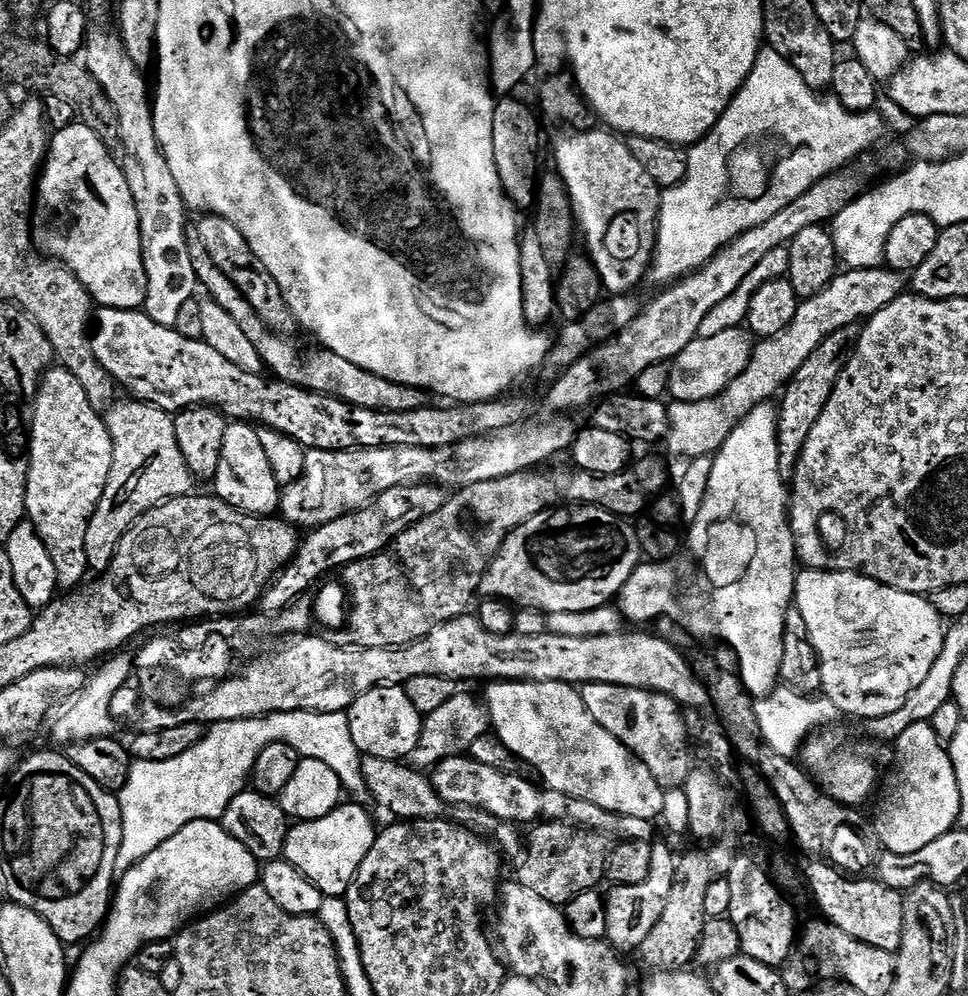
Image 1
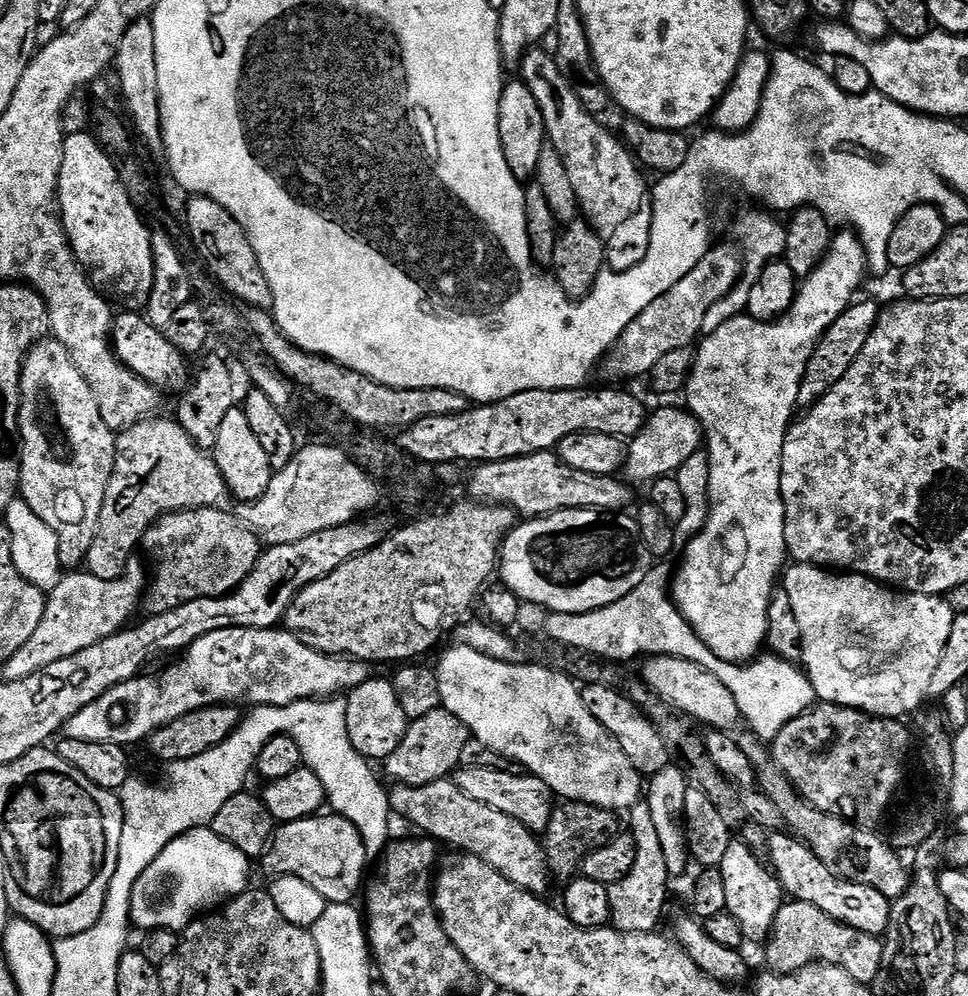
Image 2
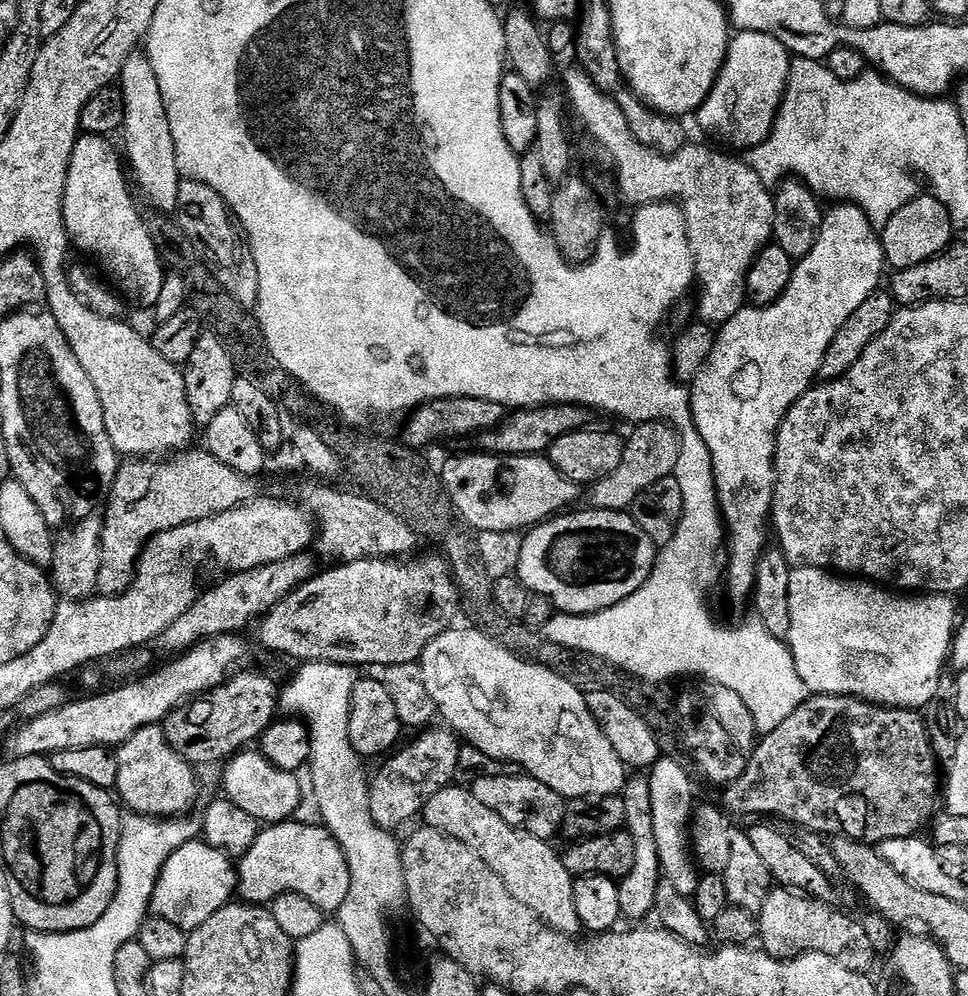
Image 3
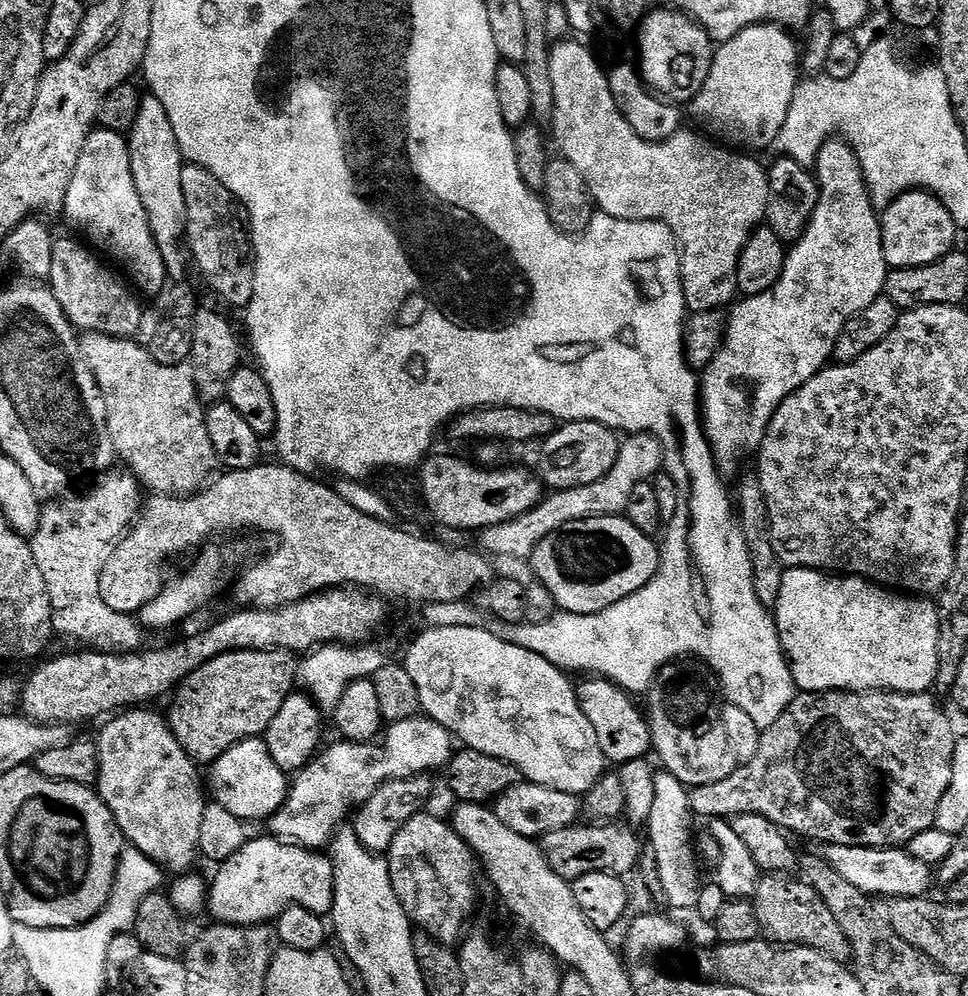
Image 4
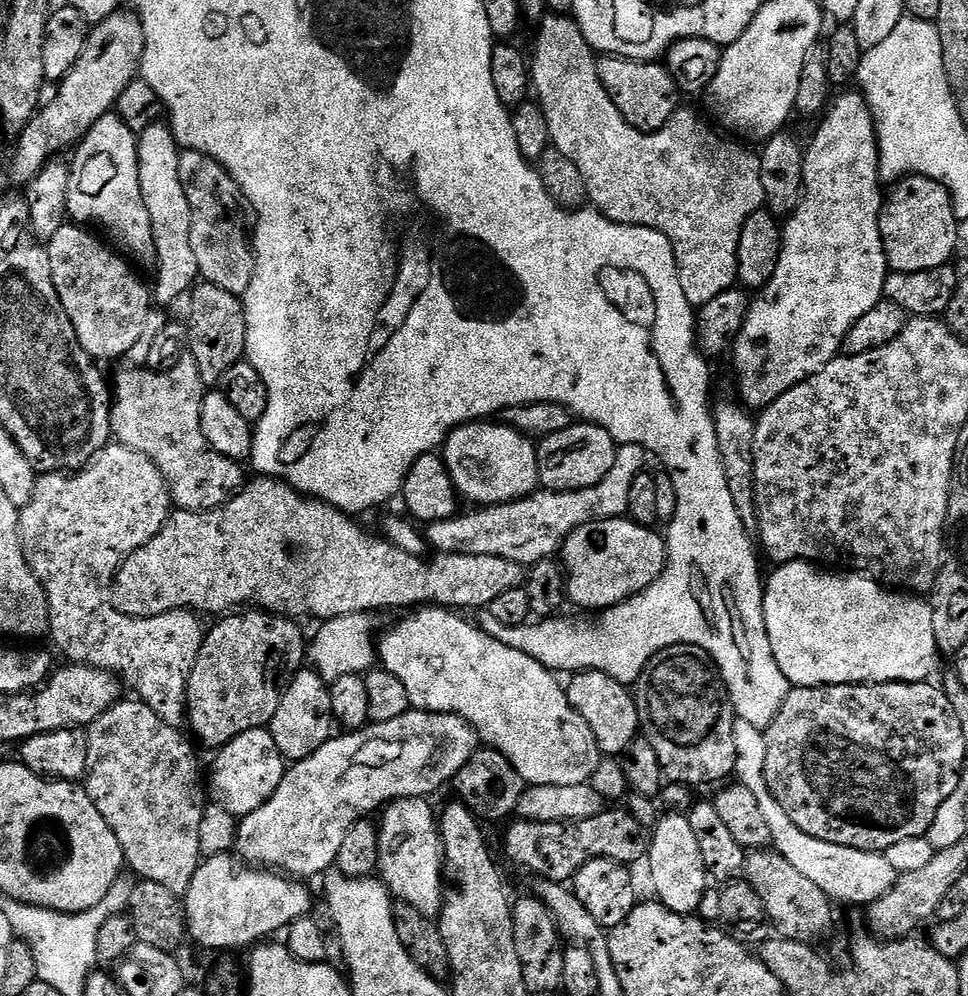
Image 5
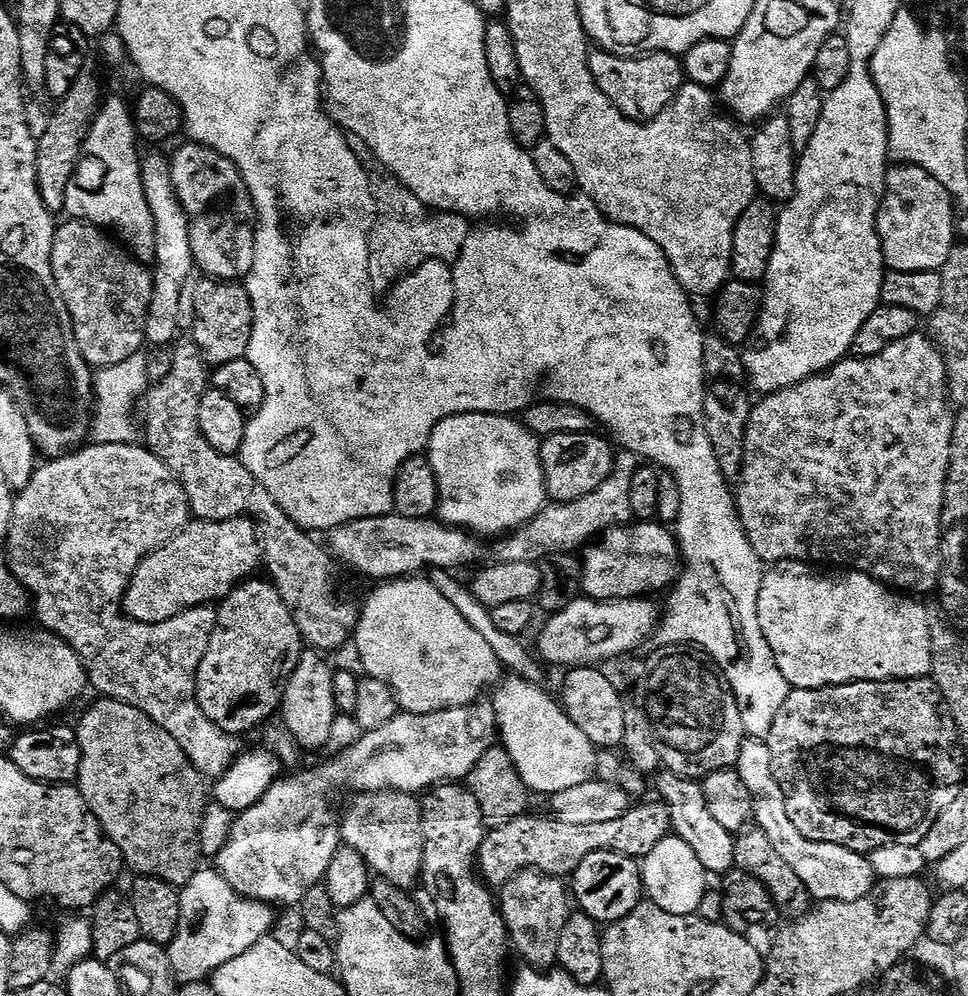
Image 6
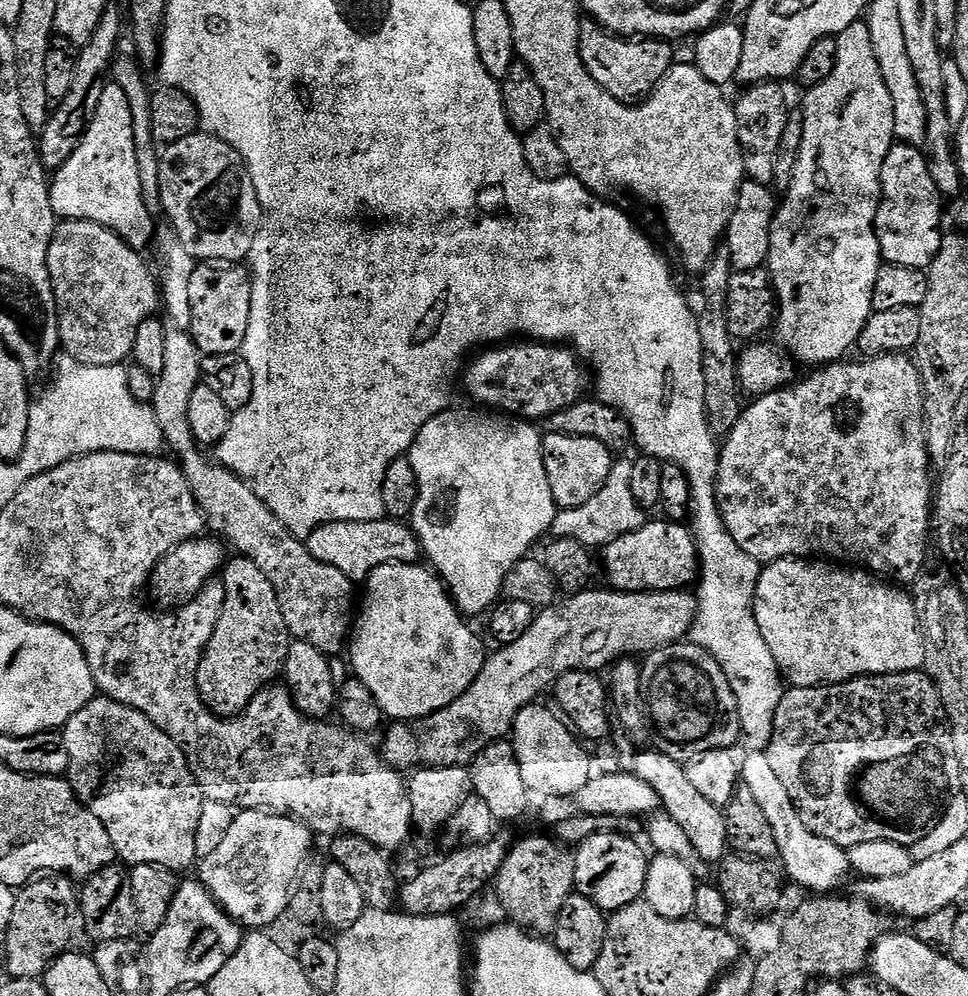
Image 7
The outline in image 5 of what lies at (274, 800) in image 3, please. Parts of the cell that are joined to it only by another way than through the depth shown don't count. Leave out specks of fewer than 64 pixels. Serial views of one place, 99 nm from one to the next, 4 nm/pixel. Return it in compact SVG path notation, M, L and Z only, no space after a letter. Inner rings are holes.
M255 728L240 734L217 751L211 774L208 774L208 790L213 801L237 818L249 816L264 805L281 785L286 771L286 761L274 743L267 728Z

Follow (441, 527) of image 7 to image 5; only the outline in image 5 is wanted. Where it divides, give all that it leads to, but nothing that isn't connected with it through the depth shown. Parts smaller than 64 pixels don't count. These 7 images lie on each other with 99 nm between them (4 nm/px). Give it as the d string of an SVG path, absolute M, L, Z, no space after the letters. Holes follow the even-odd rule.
M473 422L454 429L442 445L444 467L457 493L472 506L511 504L537 491L537 445L503 422Z

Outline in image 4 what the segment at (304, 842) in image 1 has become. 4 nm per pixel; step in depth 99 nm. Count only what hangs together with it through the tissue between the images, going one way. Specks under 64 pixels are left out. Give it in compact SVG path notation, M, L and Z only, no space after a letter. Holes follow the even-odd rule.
M271 834L260 836L257 840L256 837L248 839L242 846L242 850L238 850L238 854L234 854L229 860L223 861L217 868L220 869L217 870L216 877L211 877L210 880L206 912L207 915L212 915L211 919L213 921L222 924L268 924L269 922L275 921L276 917L282 914L282 910L286 910L291 904L306 906L306 910L310 910L319 916L327 917L334 906L334 870L332 869L331 859L323 851L305 848L293 842L285 842Z

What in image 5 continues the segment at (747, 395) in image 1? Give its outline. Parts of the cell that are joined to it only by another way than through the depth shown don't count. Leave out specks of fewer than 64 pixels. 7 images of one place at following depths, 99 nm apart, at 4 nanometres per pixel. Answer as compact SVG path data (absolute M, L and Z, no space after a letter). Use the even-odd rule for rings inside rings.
M622 444L616 449L614 466L610 466L610 474L598 482L598 486L587 488L581 492L549 492L537 490L522 500L513 501L511 504L496 504L484 506L479 510L468 510L463 514L457 514L449 520L439 520L437 524L427 525L426 540L435 551L440 554L490 554L490 558L506 558L510 562L518 562L525 566L531 566L543 560L555 557L564 546L567 538L578 526L586 526L595 520L618 520L628 515L628 503L630 502L630 485L634 478L638 478L640 472L645 471L646 453L642 446Z

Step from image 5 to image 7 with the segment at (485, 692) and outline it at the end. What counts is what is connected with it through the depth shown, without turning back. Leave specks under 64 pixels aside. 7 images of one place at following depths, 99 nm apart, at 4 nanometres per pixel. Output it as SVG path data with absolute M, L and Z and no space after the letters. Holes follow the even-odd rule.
M383 564L369 574L364 592L364 609L359 609L350 636L350 668L374 694L389 721L421 720L454 702L471 686L482 670L486 651L468 629L469 621L452 602L443 580L431 567L415 564ZM539 703L528 705L528 707L516 715L514 743L518 766L522 766L522 778L530 790L540 790L547 794L575 797L576 792L582 790L582 786L586 786L586 782L592 779L594 775L594 760L590 755L589 749L587 752L583 748L585 745L577 739L569 725L558 722L553 714L550 714L548 709Z

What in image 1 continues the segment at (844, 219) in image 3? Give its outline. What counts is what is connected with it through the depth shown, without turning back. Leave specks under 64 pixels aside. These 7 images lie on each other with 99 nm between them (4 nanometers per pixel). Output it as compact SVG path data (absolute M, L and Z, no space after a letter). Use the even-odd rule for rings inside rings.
M743 327L722 330L722 334L714 334L714 338L697 336L671 361L672 374L668 391L672 400L682 402L702 402L720 395L720 391L734 378L738 378L752 357L754 337L751 332ZM771 403L760 404L750 413L745 423L740 424L726 438L719 452L711 457L712 469L710 470L710 482L706 486L706 494L702 502L702 510L698 510L698 518L687 529L688 537L682 540L682 547L675 560L661 560L659 562L641 562L630 574L630 582L620 591L618 597L618 611L625 621L632 626L648 626L651 620L659 616L668 615L676 624L681 624L692 636L709 636L721 645L727 646L736 653L736 660L740 664L740 677L746 686L746 690L753 698L768 696L776 691L781 683L780 667L782 666L782 642L784 641L784 623L790 607L790 601L796 595L796 577L798 575L798 557L796 554L796 539L792 533L790 519L790 488L780 473L780 455L778 454L778 412Z

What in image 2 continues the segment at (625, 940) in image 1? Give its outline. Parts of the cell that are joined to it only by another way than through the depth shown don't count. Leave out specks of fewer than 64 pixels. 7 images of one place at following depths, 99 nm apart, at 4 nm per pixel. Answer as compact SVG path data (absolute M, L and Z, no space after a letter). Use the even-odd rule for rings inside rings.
M647 802L635 804L633 808L628 809L626 813L626 828L634 838L634 846L636 847L634 867L630 870L630 874L626 874L626 878L622 878L622 882L614 882L608 885L610 914L612 915L610 924L618 932L654 932L661 927L659 924L660 919L664 916L664 903L668 900L670 877L666 870L666 857L662 851L662 842L658 838L656 823L654 822L654 817L650 815L650 806Z

